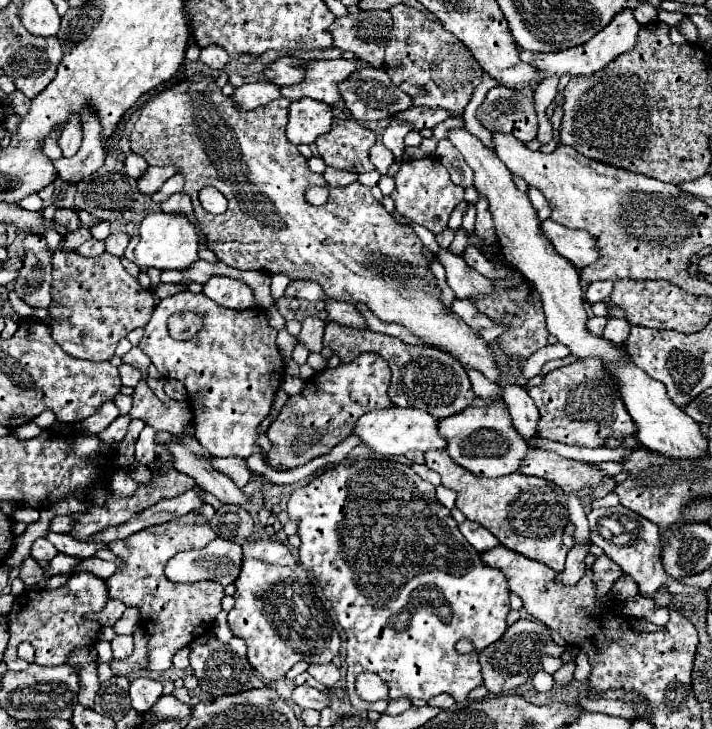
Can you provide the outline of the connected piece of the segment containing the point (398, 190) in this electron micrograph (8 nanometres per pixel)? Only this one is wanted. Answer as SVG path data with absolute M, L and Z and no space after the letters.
M423 157L401 163L401 169L395 175L395 191L391 193L391 197L395 201L395 211L437 235L447 229L447 221L453 209L457 207L457 203L463 201L463 187L455 185L449 179L449 173L439 159Z

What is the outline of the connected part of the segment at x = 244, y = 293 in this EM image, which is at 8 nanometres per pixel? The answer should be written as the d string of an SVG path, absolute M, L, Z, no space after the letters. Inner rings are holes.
M211 277L205 283L203 293L213 299L217 305L227 307L227 309L237 309L245 311L249 307L255 307L253 299L253 289L245 285L243 281L229 279L229 277Z

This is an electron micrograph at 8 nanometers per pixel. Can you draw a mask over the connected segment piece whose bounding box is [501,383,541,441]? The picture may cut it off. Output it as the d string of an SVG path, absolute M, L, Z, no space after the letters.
M511 383L503 389L503 395L505 403L509 405L509 413L513 417L513 425L515 429L519 431L519 435L525 439L525 441L531 441L537 435L537 419L541 417L533 399L527 395L525 387L517 385L517 383Z

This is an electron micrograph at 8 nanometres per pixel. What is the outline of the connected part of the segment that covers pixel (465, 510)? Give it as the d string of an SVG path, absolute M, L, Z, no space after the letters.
M439 449L427 451L425 463L429 469L441 475L441 485L457 493L455 507L467 519L487 527L501 541L501 545L511 547L511 551L527 559L541 561L557 573L563 571L565 555L569 549L561 543L561 535L565 525L569 523L569 513L565 505L567 495L555 483L521 473L511 473L497 479L475 477L463 467L457 467L457 463L453 463L449 455Z

